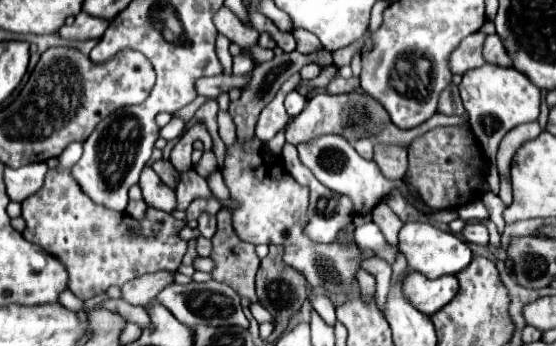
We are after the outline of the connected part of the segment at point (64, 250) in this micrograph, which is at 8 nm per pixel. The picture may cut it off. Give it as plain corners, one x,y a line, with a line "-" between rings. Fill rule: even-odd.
48,171
44,185
30,195
28,199
22,201
22,217
26,221
26,231
22,233
26,241
40,245
46,249
50,255
58,257
68,269
68,289
80,297
82,301
104,293
108,287
118,285
122,287
126,281
132,281
140,275
146,273
156,273
156,271
176,271
180,267
180,261
186,253
188,243
182,241
180,229
184,227
184,221
174,219
170,213
158,211
154,207
148,207
142,219
126,219
126,213
118,213
112,209
106,209
102,205
92,203
78,183
70,177
70,171

